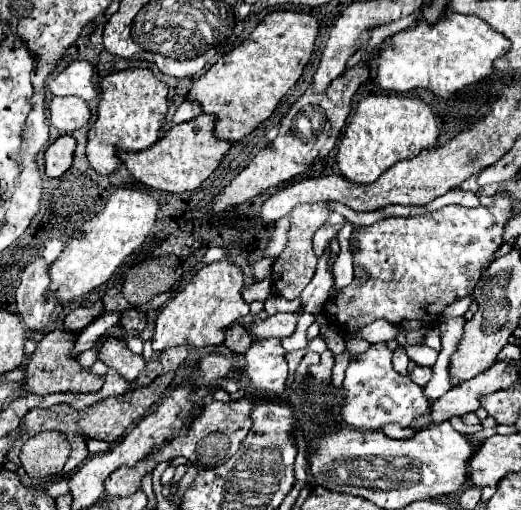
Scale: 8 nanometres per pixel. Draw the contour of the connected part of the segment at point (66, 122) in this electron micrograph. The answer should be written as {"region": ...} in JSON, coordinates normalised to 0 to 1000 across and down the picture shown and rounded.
{"region":[[[123,188],[96,200],[96,235],[119,263],[138,263],[173,235],[173,212],[157,192]]]}

